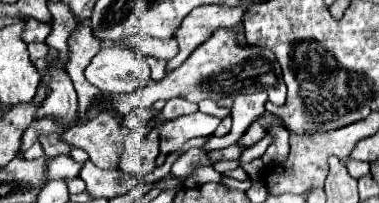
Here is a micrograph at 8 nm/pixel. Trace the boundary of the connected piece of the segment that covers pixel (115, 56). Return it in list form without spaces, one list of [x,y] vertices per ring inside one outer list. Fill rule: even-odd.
[[[102,47],[86,67],[86,79],[106,95],[132,93],[150,81],[150,67],[132,49]]]

